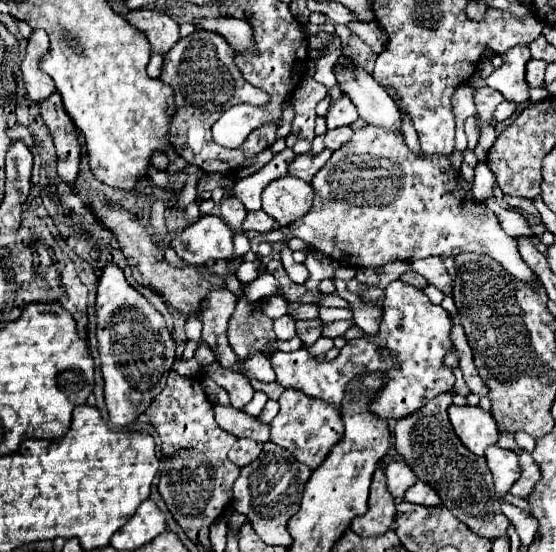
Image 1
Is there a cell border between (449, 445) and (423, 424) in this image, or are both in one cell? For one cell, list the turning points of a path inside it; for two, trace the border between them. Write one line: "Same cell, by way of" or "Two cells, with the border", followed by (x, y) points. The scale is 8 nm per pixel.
Same cell, by way of (432, 437)

